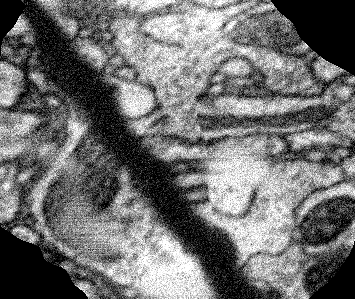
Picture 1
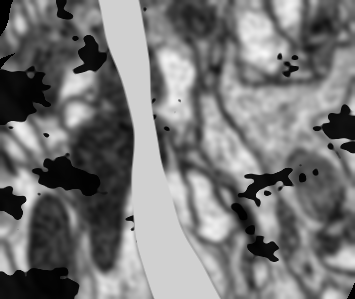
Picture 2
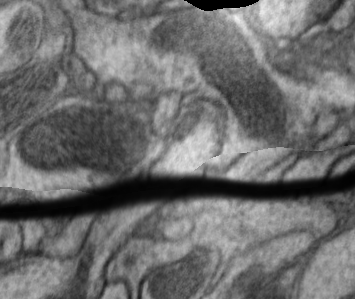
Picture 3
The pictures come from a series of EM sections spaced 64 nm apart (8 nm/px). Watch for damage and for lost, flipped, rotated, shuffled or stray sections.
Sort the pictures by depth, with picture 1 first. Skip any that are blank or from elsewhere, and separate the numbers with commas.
1, 3, 2

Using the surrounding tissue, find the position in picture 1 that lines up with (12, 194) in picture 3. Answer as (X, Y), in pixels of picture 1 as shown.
(299, 252)

